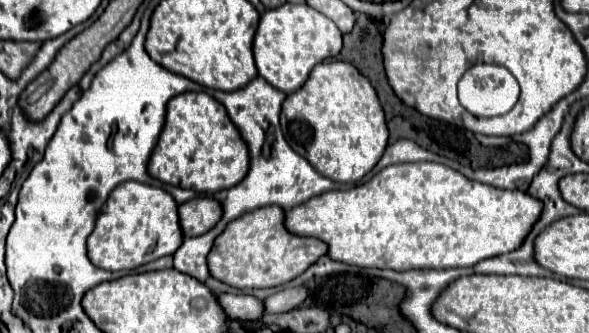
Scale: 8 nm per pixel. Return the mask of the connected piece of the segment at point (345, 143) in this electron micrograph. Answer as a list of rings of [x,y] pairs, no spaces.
[[[322,62],[312,68],[308,82],[286,96],[280,114],[282,132],[300,156],[322,176],[354,184],[368,174],[388,144],[388,128],[372,84],[348,62]]]

